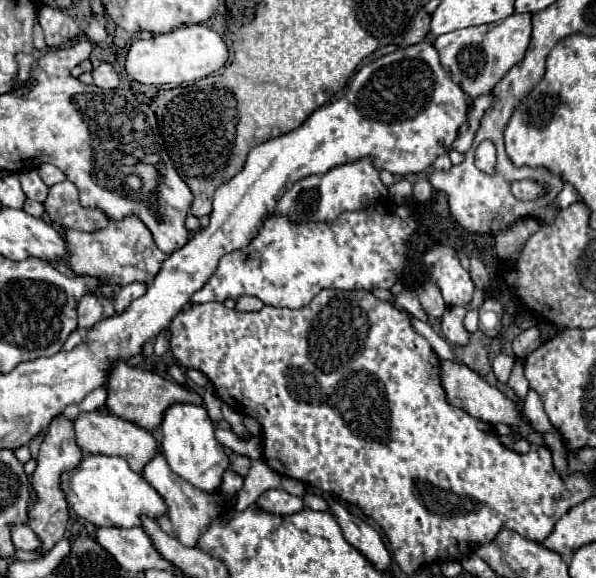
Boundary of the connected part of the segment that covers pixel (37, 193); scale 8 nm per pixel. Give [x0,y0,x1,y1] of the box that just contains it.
[20,169,50,203]

